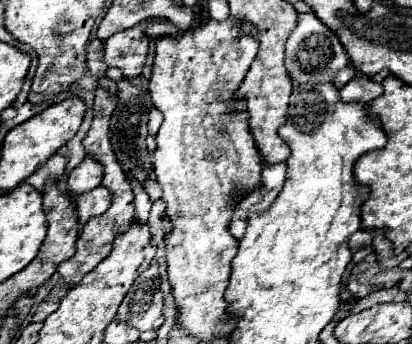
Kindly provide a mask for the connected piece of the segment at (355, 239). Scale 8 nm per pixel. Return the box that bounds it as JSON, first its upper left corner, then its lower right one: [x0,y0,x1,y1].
[349,229,373,263]

